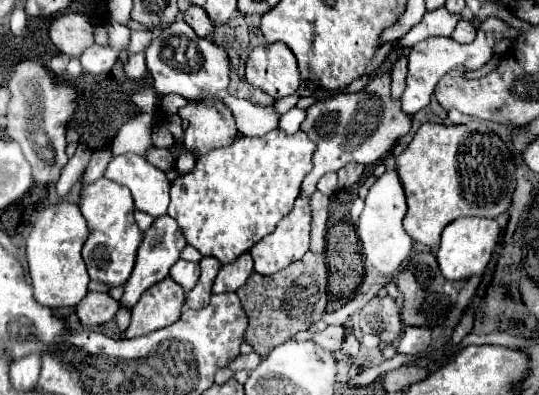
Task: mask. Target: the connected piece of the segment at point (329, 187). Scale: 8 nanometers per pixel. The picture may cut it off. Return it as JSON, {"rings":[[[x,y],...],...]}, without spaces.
{"rings":[[[327,173],[319,179],[319,191],[323,191],[327,197],[331,197],[337,191],[337,173]]]}

